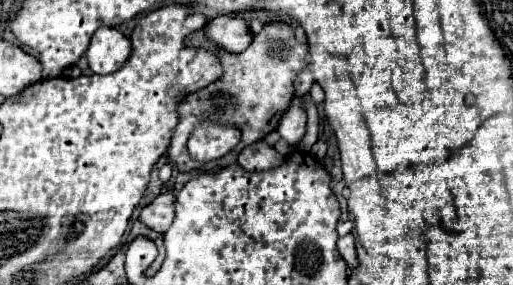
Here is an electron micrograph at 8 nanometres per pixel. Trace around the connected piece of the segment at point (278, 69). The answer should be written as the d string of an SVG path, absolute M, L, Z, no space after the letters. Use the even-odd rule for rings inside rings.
M201 30L193 32L187 38L187 44L189 46L199 46L199 48L205 48L205 50L211 50L211 52L219 54L225 74L223 74L223 78L219 82L213 82L205 90L199 90L195 94L187 96L185 104L181 104L181 108L179 108L179 114L181 114L179 124L177 124L175 132L173 132L173 140L171 140L171 146L167 150L167 156L169 156L169 162L175 164L175 168L181 170L181 172L191 172L191 170L207 170L209 172L213 168L223 168L223 166L233 164L235 160L231 160L231 158L237 158L239 150L243 150L245 146L251 146L253 142L263 140L269 132L273 132L277 128L279 118L283 116L283 112L291 104L291 98L295 96L293 80L307 66L307 56L305 54L309 54L309 48L307 48L307 42L297 42L295 38L285 38L285 40L267 38L267 40L253 40L251 46L241 54L231 54L231 52L223 50L221 46L217 46L215 42L211 42ZM213 94L231 94L235 98L233 102L237 102L237 106L227 108L227 106L207 104ZM211 118L219 118L221 122L235 124L243 134L241 144L235 150L231 150L225 158L205 162L205 164L195 162L195 160L189 158L187 138L189 138L191 130L195 128L195 124L199 120L211 120Z

